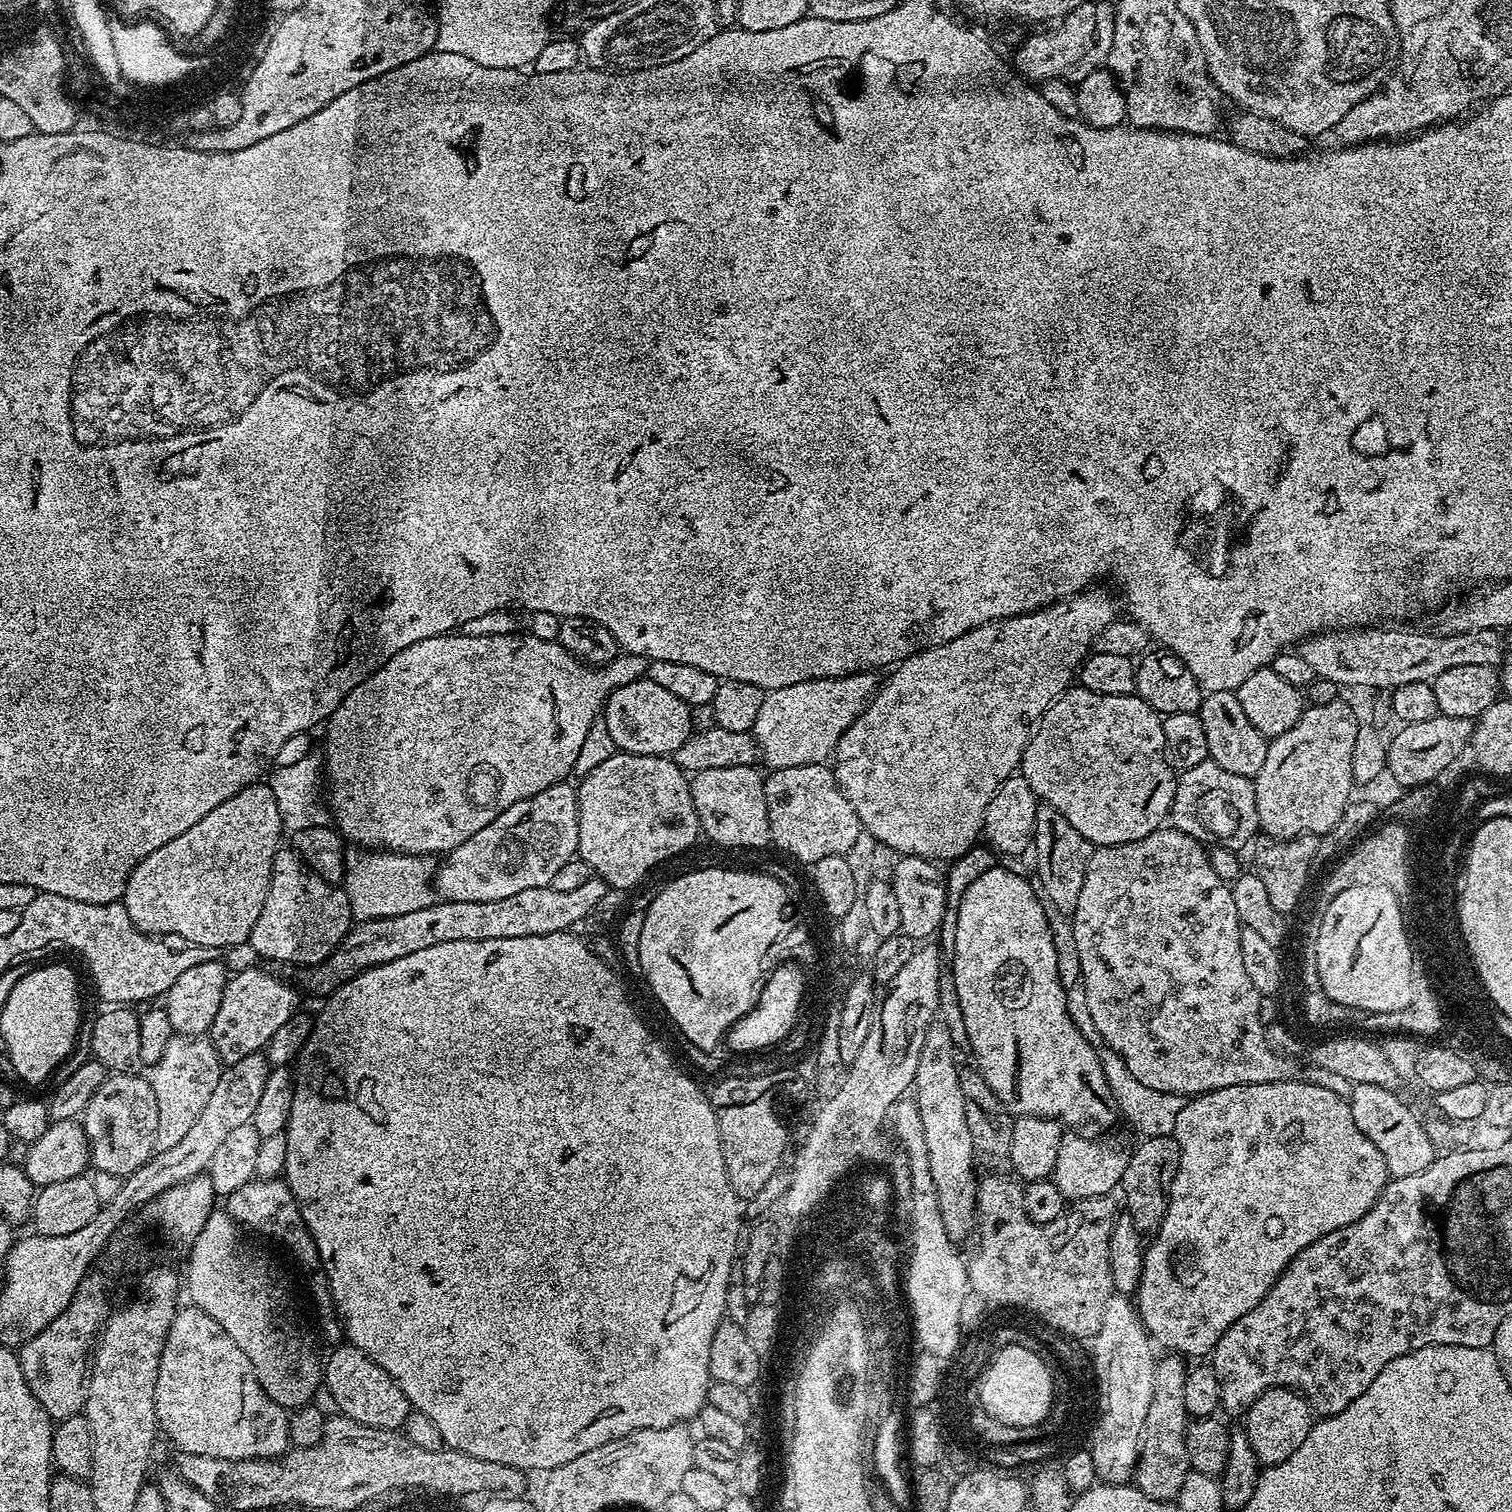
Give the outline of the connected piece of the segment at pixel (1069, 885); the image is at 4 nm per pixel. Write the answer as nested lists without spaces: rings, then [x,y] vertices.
[[[1041,803],[1037,807],[1034,837],[1037,876],[1035,879],[1038,881],[1043,899],[1049,905],[1052,903],[1064,914],[1071,914],[1074,911],[1078,906],[1078,894],[1082,894],[1082,882],[1086,882],[1086,866],[1090,866],[1093,851],[1093,844],[1082,838],[1082,834],[1078,834],[1078,830],[1074,830],[1074,826],[1070,826],[1070,822],[1066,822],[1066,818],[1058,814],[1058,810],[1054,810],[1046,803]]]

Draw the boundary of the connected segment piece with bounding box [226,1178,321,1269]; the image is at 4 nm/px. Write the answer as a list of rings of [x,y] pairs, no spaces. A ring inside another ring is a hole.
[[[253,1178],[244,1186],[238,1186],[226,1197],[226,1211],[241,1229],[249,1232],[261,1232],[269,1236],[276,1244],[281,1244],[304,1268],[321,1267],[320,1255],[314,1238],[300,1213],[298,1202],[290,1190],[287,1180],[283,1178]]]

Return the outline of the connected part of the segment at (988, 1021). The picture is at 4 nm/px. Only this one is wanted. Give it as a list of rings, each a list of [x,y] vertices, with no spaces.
[[[1003,866],[991,868],[986,870],[986,874],[981,874],[979,878],[974,878],[974,882],[970,882],[962,902],[954,910],[956,929],[952,932],[951,987],[958,994],[962,1022],[966,1022],[967,1047],[972,1048],[973,1054],[976,1055],[977,1065],[975,1064],[975,1067],[986,1082],[986,1086],[990,1086],[990,1090],[994,1090],[994,1094],[1004,1103],[1009,1112],[1020,1116],[1045,1116],[1047,1120],[1058,1120],[1064,1126],[1112,1124],[1115,1122],[1116,1116],[1118,1117],[1118,1105],[1115,1098],[1112,1097],[1112,1091],[1106,1082],[1106,1074],[1102,1070],[1101,1053],[1096,1052],[1097,1045],[1093,1041],[1087,1040],[1076,1029],[1076,1023],[1068,1012],[1068,999],[1064,993],[1066,984],[1063,979],[1060,981],[1060,956],[1056,953],[1056,940],[1052,937],[1052,928],[1048,925],[1047,914],[1044,913],[1045,905],[1034,887],[1033,881],[1029,880]]]

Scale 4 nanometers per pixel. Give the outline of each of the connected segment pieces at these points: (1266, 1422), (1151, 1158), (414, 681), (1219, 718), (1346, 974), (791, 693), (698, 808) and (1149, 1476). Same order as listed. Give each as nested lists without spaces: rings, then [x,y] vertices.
[[[1268,1388],[1248,1407],[1243,1420],[1242,1430],[1250,1438],[1254,1454],[1261,1465],[1271,1466],[1286,1462],[1286,1458],[1306,1442],[1306,1434],[1310,1434],[1314,1423],[1314,1413],[1311,1404],[1296,1389]]]
[[[1175,1135],[1150,1136],[1139,1141],[1141,1144],[1131,1149],[1126,1170],[1120,1179],[1119,1191],[1124,1192],[1128,1203],[1126,1215],[1132,1219],[1141,1234],[1155,1234],[1162,1226],[1168,1209],[1168,1191],[1176,1177],[1180,1165],[1180,1147]]]
[[[514,633],[494,634],[492,637],[468,637],[461,634],[435,636],[434,638],[422,638],[422,642],[414,642],[414,646],[406,646],[406,650],[398,650],[398,654],[394,654],[394,658],[387,660],[381,668],[371,672],[362,682],[358,682],[358,686],[354,686],[354,690],[350,690],[350,694],[346,694],[346,698],[342,698],[342,702],[336,707],[334,714],[328,717],[326,727],[323,729],[325,732],[322,768],[326,773],[326,804],[330,809],[330,816],[334,821],[335,827],[345,841],[352,843],[353,840],[356,843],[353,845],[359,846],[364,850],[405,852],[407,856],[422,856],[425,858],[436,858],[441,854],[452,852],[458,846],[462,846],[462,842],[466,842],[466,838],[470,838],[473,834],[478,834],[478,830],[482,830],[482,826],[490,826],[490,822],[494,822],[494,818],[498,818],[498,814],[502,814],[502,810],[510,810],[510,806],[514,806],[514,802],[522,802],[522,798],[534,798],[534,794],[542,794],[542,790],[567,781],[569,779],[568,775],[573,775],[578,762],[578,754],[582,750],[582,742],[586,742],[590,726],[601,715],[608,695],[616,688],[621,688],[630,682],[641,679],[647,673],[649,663],[650,661],[644,656],[621,654],[615,660],[611,660],[609,664],[595,668],[580,663],[557,641],[543,641],[529,634],[516,635]]]
[[[1218,690],[1207,693],[1200,701],[1198,715],[1202,731],[1206,733],[1209,760],[1218,762],[1218,766],[1222,766],[1222,770],[1230,770],[1230,774],[1242,774],[1249,778],[1254,778],[1258,770],[1262,770],[1262,765],[1266,762],[1269,737],[1254,730],[1254,725],[1250,723],[1250,718],[1246,718],[1242,702],[1238,702],[1235,692]]]
[[[1384,885],[1353,886],[1350,890],[1333,895],[1324,908],[1320,929],[1316,932],[1318,977],[1322,990],[1336,1003],[1357,1008],[1367,1014],[1373,1012],[1402,1013],[1402,1006],[1409,1001],[1410,969],[1408,948],[1405,947],[1403,929],[1400,928],[1396,909],[1398,898]]]
[[[875,671],[856,672],[853,676],[794,682],[794,686],[782,686],[765,691],[762,707],[758,709],[758,718],[751,730],[752,737],[756,740],[759,759],[765,760],[769,764],[767,767],[772,770],[825,763],[835,753],[842,734],[850,730],[850,726],[864,713],[868,703],[876,695],[876,676]]]
[[[730,766],[726,770],[702,770],[691,777],[694,810],[700,819],[701,833],[724,848],[769,847],[770,818],[766,810],[764,776],[756,766]]]
[[[1164,1354],[1156,1361],[1154,1370],[1154,1398],[1150,1402],[1150,1411],[1146,1414],[1146,1422],[1140,1435],[1140,1456],[1136,1460],[1134,1473],[1135,1487],[1155,1500],[1175,1501],[1182,1490],[1182,1482],[1186,1482],[1190,1465],[1186,1454],[1186,1430],[1190,1419],[1186,1410],[1186,1378],[1189,1365],[1179,1355]]]

